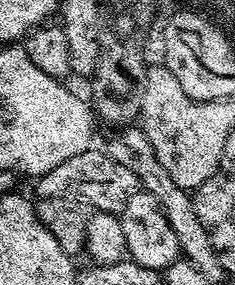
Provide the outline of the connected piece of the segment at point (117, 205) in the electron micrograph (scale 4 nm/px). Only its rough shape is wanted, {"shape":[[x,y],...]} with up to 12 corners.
{"shape":[[105,150],[37,177],[38,196],[121,213],[136,174]]}

